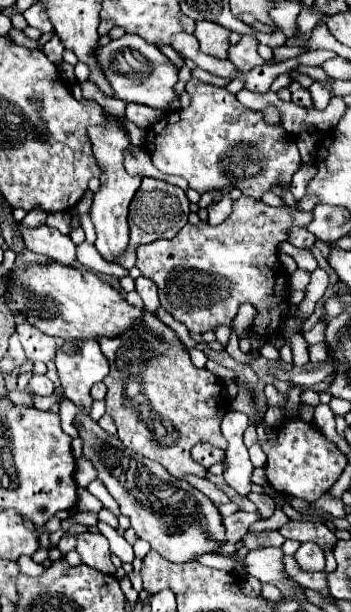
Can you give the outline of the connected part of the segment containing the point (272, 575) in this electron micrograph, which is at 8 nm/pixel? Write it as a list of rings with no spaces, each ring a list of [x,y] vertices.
[[[267,547],[267,549],[249,551],[249,555],[245,557],[243,563],[247,567],[247,573],[253,575],[253,577],[257,577],[259,581],[273,583],[275,587],[279,587],[287,595],[301,593],[301,589],[295,583],[289,583],[289,581],[283,579],[281,573],[285,573],[285,569],[281,567],[281,557],[283,557],[281,549]]]

